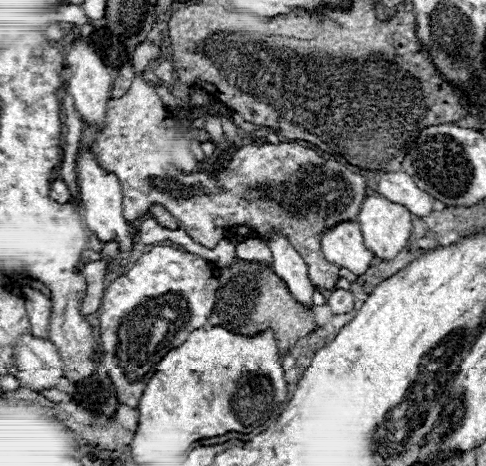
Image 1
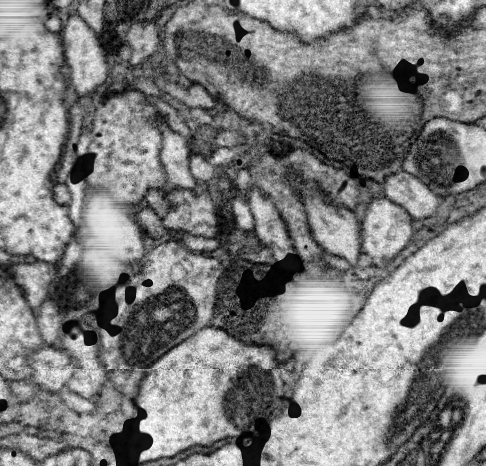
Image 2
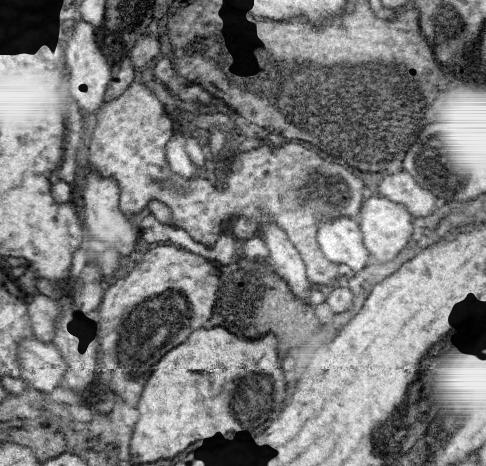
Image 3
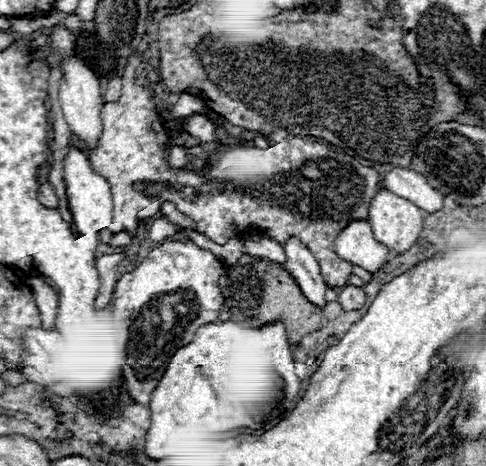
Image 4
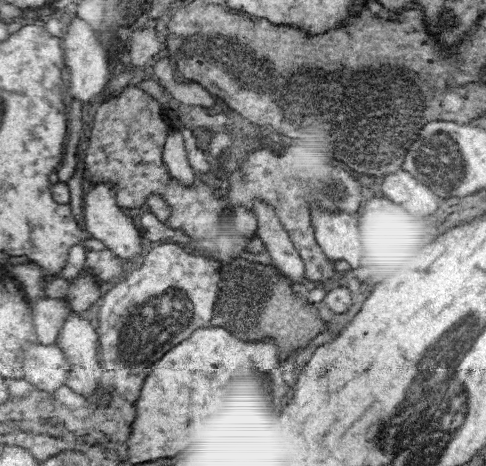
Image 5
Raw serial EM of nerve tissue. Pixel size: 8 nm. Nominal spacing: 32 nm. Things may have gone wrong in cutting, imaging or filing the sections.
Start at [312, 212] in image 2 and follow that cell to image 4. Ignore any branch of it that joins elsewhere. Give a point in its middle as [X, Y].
[356, 243]

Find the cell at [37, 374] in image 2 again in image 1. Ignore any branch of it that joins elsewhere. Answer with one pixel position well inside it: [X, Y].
[37, 364]

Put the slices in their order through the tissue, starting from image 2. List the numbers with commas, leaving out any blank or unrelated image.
2, 5, 3, 1, 4

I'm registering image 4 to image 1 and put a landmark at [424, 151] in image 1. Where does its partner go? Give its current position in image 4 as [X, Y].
[435, 146]

